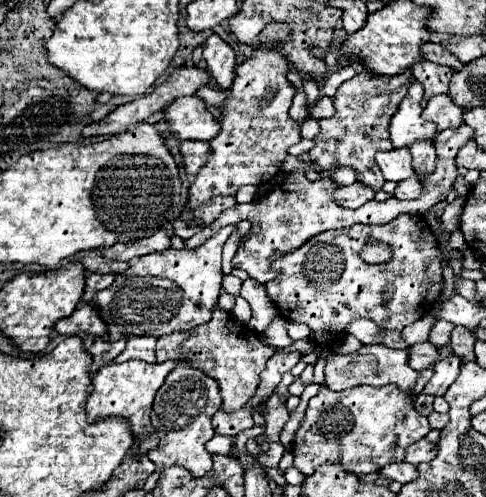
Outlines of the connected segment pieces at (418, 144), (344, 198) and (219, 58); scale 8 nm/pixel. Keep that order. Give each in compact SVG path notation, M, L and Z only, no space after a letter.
M416 140L410 146L410 152L412 152L412 166L414 166L416 174L426 174L426 172L434 170L436 154L434 154L432 140Z
M354 182L352 186L344 186L336 190L334 200L344 206L344 208L360 208L362 204L366 204L368 200L374 198L374 190L368 188L362 182Z
M210 34L204 44L206 68L216 78L218 86L230 88L236 74L236 52L218 34Z

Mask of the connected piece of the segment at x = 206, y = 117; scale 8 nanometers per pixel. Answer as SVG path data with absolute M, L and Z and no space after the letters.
M196 94L176 98L166 108L166 120L180 140L212 140L220 132L220 120L212 116L206 102Z

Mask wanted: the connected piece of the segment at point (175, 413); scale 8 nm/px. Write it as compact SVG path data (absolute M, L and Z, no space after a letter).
M178 362L176 368L168 374L166 382L160 386L156 394L156 404L152 408L152 426L160 436L158 448L148 452L148 458L156 464L156 468L168 468L172 464L180 464L188 468L194 476L204 476L212 470L212 456L206 450L206 442L214 436L212 416L222 406L222 396L218 382L194 368L192 364Z

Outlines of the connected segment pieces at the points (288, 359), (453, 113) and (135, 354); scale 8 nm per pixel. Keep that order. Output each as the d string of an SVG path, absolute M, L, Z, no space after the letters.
M278 350L268 362L266 362L266 368L262 372L262 380L260 380L260 386L254 394L254 398L248 402L248 406L256 408L256 400L260 400L260 396L272 396L274 388L278 386L280 378L284 372L288 372L298 360L300 360L300 352L298 350L292 350L292 352L284 352L284 350Z
M438 94L428 100L424 108L424 118L432 120L438 130L446 128L458 128L462 124L462 108L448 96L448 94Z
M130 336L124 352L116 358L116 362L124 362L124 360L132 360L132 358L146 360L146 362L156 362L154 346L156 346L154 336Z

